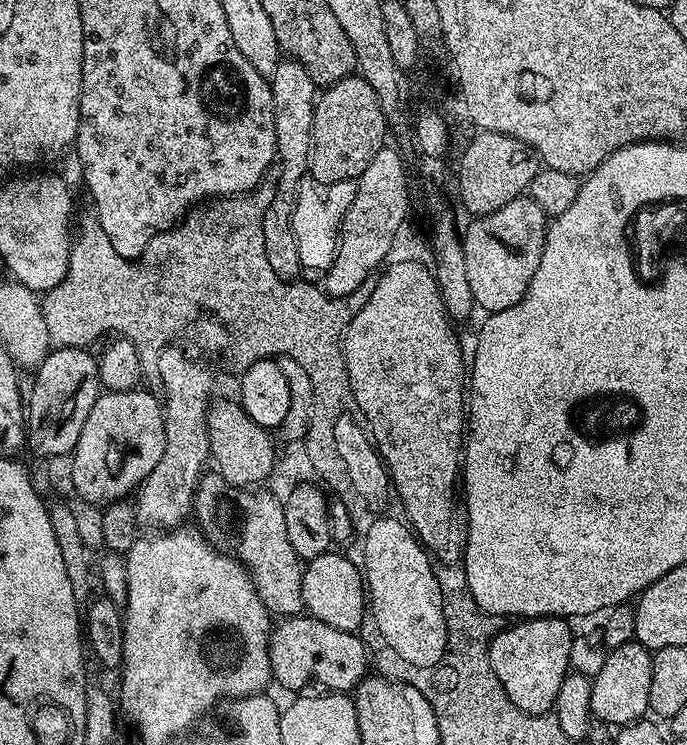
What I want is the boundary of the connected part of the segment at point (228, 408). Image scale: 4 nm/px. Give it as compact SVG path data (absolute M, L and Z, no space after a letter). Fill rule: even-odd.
M213 403L208 410L208 437L210 438L210 460L217 464L218 475L234 488L260 486L269 479L277 464L278 448L272 445L273 433L258 426L254 418L246 414L239 403Z

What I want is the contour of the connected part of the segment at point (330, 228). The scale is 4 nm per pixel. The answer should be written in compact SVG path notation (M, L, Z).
M339 180L333 184L301 183L294 196L296 209L292 212L292 236L296 239L296 252L306 267L327 270L334 262L340 245L340 224L346 210L350 210L350 202L354 202L355 193L355 183L350 180Z

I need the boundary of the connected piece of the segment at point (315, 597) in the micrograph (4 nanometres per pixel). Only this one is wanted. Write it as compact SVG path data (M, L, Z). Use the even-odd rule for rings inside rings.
M329 550L303 565L302 602L313 620L326 622L326 626L334 626L334 630L356 634L364 618L365 581L357 561L347 560L336 552L339 551Z

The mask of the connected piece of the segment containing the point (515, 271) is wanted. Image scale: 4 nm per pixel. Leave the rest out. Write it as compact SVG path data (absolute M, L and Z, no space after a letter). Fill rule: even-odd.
M525 194L514 198L514 202L506 202L502 210L494 210L485 216L475 217L468 229L463 229L464 257L466 258L466 278L470 282L470 294L477 305L485 308L485 313L501 312L517 304L526 294L530 286L530 278L534 278L534 270L538 270L538 262L544 249L544 234L548 230L549 217L545 216L542 206Z

